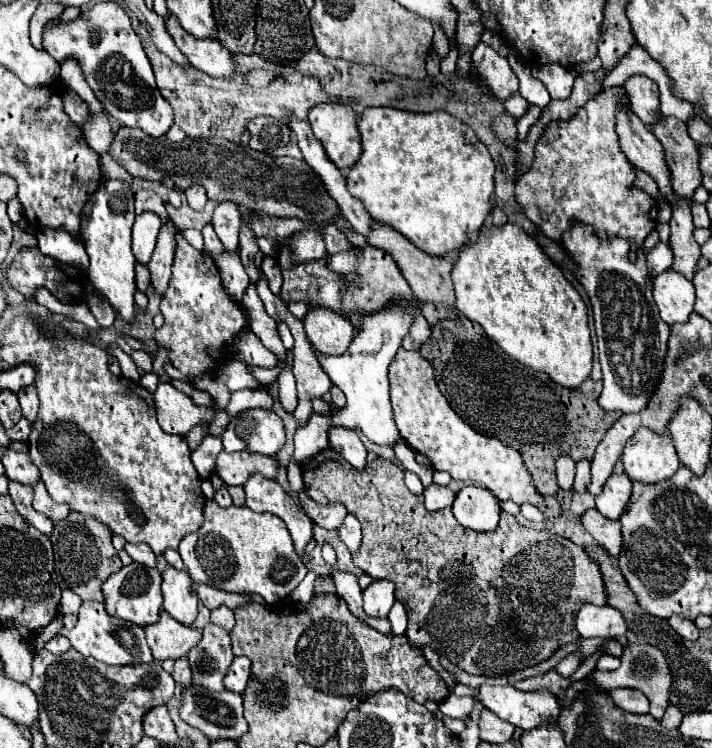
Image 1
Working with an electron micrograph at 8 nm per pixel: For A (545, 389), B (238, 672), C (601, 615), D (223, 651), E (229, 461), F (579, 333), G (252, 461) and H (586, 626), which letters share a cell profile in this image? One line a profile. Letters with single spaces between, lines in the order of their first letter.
A
B
C H
D
E G
F

